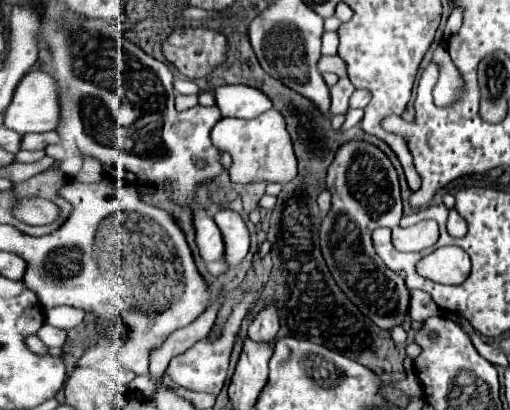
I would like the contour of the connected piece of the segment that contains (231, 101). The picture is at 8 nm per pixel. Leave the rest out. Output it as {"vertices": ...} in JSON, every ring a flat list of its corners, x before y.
{"vertices":[[232,84,216,88,216,104,222,116,234,118,256,118,272,108,272,100,264,98,260,90,246,84]]}

